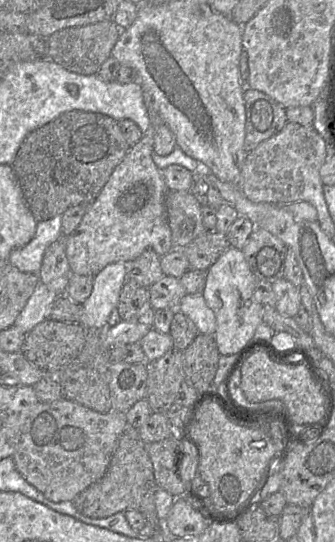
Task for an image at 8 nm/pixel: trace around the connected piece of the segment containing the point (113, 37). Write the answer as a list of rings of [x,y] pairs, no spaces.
[[[113,20],[72,27],[57,31],[47,38],[47,58],[66,70],[80,75],[95,75],[101,65],[111,56],[120,36],[120,28]]]

